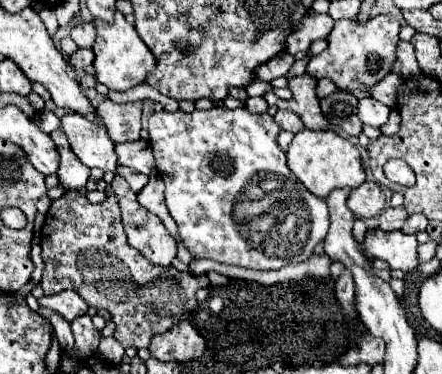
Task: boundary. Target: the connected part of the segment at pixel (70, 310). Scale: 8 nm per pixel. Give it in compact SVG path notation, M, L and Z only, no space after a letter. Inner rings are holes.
M66 289L66 291L60 291L50 297L46 295L46 297L38 299L38 303L42 307L50 307L50 309L58 311L68 321L72 321L72 319L76 319L76 315L82 315L88 311L86 301L74 289Z

